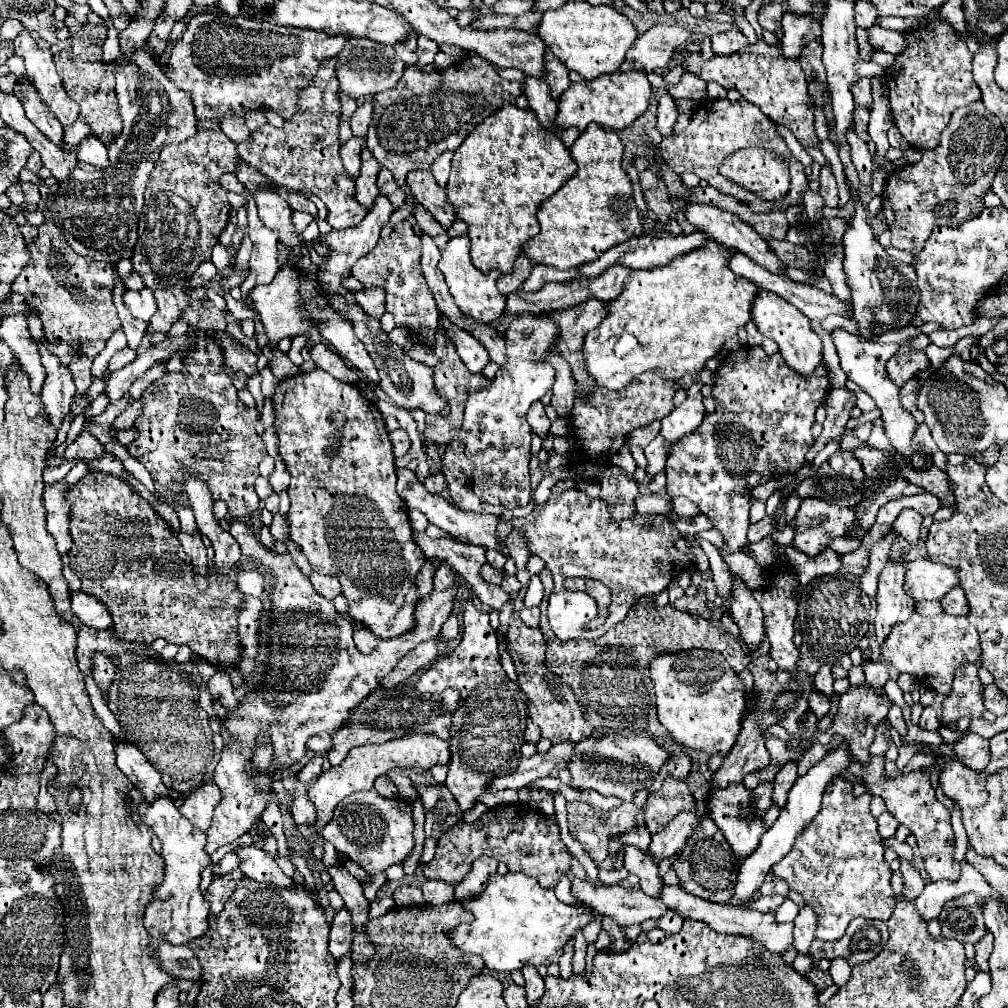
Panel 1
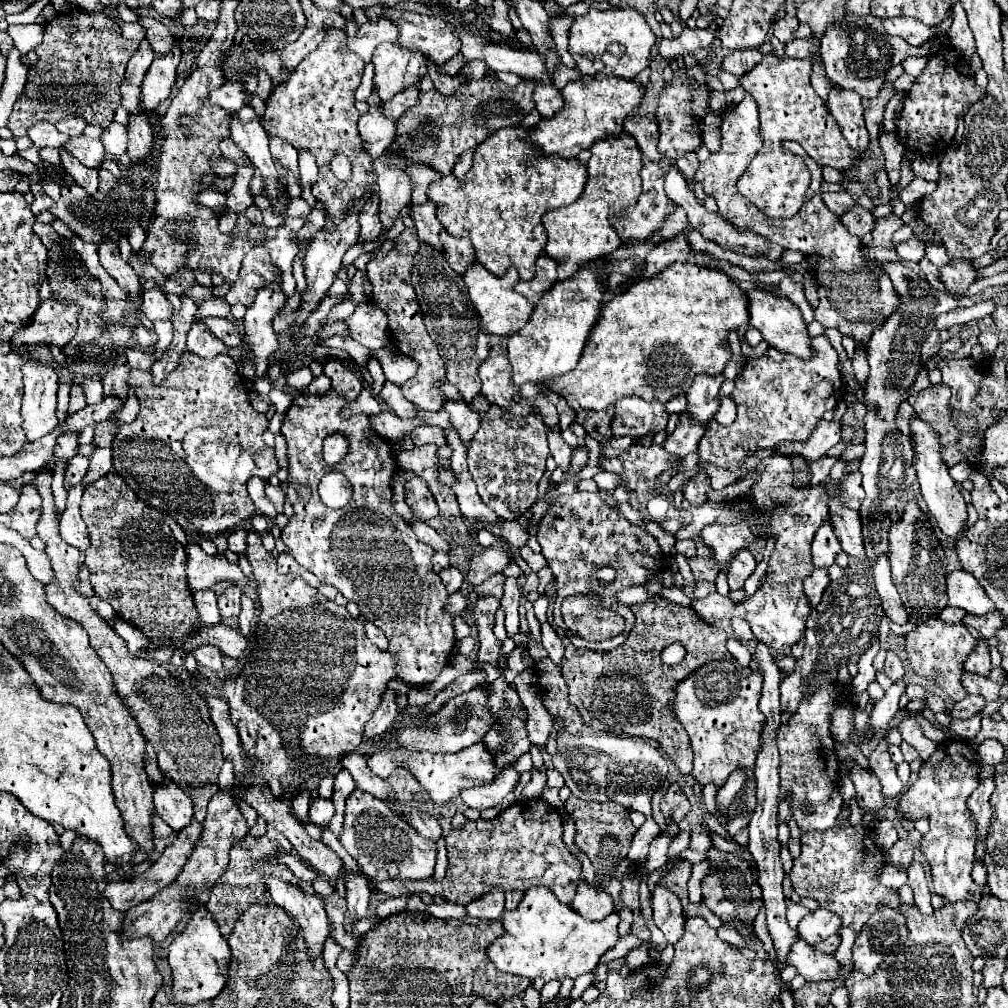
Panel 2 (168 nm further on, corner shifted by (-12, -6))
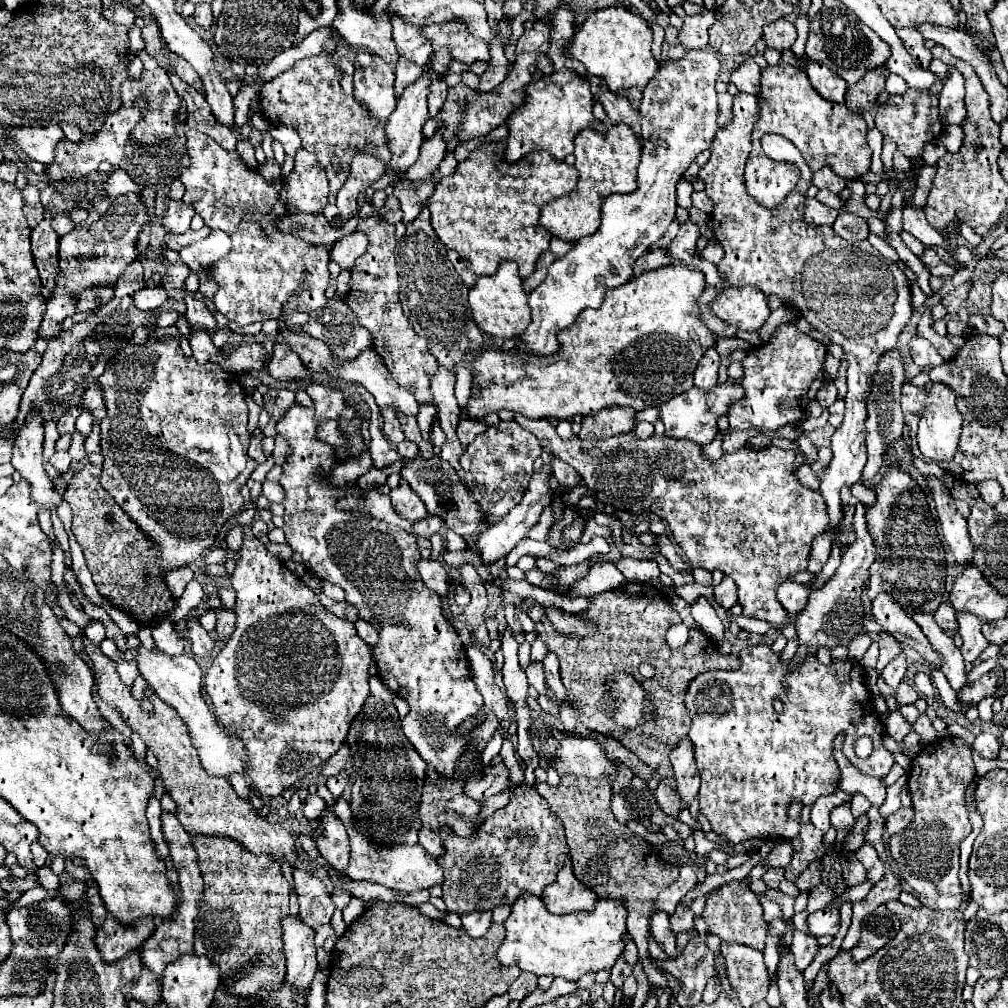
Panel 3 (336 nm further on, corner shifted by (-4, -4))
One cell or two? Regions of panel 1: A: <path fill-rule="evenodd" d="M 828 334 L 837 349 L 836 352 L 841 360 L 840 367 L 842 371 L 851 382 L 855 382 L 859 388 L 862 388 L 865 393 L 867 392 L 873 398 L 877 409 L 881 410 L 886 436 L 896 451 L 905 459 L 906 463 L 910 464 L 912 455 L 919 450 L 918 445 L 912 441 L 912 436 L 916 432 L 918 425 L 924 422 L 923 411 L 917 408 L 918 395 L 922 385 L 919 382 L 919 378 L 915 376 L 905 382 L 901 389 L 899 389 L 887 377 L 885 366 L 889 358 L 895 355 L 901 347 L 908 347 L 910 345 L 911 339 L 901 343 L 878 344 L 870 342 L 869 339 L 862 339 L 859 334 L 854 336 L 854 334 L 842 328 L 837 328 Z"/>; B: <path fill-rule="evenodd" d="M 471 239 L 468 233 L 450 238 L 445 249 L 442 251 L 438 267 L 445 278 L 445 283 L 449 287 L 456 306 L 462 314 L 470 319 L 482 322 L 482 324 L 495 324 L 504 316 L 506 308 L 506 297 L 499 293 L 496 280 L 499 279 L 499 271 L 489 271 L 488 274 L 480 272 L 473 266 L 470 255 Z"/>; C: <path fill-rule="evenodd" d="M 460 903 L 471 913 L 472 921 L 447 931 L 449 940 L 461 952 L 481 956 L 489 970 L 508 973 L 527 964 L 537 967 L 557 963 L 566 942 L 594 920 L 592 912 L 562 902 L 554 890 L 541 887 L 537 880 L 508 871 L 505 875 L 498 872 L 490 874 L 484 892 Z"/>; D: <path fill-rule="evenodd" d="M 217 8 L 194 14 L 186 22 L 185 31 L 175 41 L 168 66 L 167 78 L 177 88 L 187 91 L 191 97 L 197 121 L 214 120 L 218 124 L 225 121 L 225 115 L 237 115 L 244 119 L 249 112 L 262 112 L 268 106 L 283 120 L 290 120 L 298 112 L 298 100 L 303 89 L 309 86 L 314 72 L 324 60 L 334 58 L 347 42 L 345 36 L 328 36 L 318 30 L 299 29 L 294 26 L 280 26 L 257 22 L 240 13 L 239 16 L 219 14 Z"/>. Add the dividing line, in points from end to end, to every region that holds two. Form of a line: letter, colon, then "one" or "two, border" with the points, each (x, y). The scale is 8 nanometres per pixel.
A: two, border (900, 389), (898, 395), (901, 405), (918, 424)
B: one
C: one
D: one

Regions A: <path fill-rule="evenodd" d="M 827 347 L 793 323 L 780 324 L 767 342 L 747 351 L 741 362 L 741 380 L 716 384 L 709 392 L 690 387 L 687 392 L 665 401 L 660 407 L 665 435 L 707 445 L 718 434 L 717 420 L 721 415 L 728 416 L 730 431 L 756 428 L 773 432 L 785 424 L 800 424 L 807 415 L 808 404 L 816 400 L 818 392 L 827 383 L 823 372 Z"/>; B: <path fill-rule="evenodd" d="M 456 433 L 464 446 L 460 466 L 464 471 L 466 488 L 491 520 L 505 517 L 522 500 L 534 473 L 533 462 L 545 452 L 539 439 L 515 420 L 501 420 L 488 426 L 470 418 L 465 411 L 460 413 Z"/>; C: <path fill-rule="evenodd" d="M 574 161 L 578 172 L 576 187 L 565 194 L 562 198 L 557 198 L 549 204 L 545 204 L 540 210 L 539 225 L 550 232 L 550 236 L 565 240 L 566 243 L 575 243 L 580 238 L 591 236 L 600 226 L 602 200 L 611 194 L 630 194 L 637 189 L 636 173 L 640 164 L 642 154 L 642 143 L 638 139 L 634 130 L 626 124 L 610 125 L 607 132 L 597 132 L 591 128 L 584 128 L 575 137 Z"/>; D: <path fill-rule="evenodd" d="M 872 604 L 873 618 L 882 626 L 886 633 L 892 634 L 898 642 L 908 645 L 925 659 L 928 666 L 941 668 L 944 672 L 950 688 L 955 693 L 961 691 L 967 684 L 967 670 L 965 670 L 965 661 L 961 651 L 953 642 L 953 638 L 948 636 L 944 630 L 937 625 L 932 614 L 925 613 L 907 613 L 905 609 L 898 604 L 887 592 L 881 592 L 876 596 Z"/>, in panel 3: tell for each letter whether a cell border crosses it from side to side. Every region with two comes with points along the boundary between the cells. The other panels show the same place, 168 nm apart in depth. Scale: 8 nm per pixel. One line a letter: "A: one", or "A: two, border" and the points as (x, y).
A: two, border (730, 380), (741, 389), (743, 395), (728, 408), (727, 414)
B: two, border (488, 427), (476, 436), (464, 447)
C: one
D: two, border (910, 613), (910, 617), (924, 633), (928, 644), (937, 655), (940, 667)

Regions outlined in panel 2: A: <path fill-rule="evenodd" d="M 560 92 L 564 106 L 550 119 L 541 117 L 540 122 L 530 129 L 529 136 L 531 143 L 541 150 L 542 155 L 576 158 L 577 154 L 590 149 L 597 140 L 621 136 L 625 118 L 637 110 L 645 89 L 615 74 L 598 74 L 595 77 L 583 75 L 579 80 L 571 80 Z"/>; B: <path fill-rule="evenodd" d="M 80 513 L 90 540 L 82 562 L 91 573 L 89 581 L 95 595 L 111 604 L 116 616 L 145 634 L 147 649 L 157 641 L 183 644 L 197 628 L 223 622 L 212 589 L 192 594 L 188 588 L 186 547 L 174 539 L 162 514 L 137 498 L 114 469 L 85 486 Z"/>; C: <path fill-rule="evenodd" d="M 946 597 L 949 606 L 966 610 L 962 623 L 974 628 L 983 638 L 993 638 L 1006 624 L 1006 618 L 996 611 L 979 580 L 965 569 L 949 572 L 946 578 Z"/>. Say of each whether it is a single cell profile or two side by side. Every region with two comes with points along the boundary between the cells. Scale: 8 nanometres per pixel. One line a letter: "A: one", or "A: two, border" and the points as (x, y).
A: one
B: two, border (192, 594), (197, 612), (195, 621), (197, 627)
C: two, border (995, 611), (993, 610), (982, 615), (966, 613)

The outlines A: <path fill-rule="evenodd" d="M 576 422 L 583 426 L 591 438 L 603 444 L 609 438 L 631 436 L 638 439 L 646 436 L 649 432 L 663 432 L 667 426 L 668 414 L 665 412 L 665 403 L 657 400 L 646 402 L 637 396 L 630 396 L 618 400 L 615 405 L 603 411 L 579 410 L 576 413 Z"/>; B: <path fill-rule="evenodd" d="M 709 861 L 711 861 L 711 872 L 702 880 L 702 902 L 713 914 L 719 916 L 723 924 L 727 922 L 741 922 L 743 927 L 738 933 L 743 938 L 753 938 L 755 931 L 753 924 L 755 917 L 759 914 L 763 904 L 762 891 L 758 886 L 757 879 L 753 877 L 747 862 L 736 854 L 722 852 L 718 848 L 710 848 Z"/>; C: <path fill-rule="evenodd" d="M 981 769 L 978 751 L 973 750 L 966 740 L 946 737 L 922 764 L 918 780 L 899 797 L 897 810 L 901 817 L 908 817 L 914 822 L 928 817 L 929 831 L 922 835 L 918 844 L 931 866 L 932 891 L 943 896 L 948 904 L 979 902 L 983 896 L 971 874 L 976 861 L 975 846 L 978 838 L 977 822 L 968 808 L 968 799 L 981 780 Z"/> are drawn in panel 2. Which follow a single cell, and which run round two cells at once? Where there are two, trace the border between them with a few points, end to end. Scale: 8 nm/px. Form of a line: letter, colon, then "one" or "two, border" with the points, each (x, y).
A: two, border (614, 405), (614, 414), (611, 421), (613, 436)
B: one
C: one

